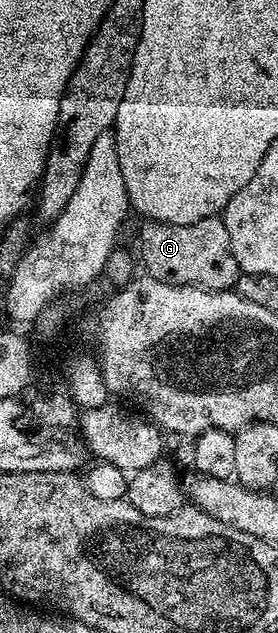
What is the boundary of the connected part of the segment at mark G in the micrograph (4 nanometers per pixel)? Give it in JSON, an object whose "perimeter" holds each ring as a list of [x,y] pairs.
{"perimeter":[[[223,217],[198,220],[194,224],[166,224],[151,220],[143,223],[140,230],[140,258],[144,261],[143,273],[149,278],[171,286],[193,286],[199,290],[228,292],[240,279],[241,269],[230,248],[230,232],[226,232]]]}

